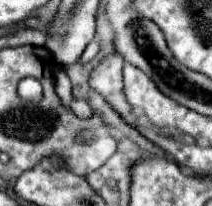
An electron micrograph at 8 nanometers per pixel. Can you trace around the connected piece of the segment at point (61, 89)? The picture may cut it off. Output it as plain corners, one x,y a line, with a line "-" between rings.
58,68
56,74
54,74
54,80
56,80
56,94
60,96
62,104
64,104
66,108
70,108
70,104
72,104
72,100
74,100
70,78
66,76
66,72
64,72
62,68

